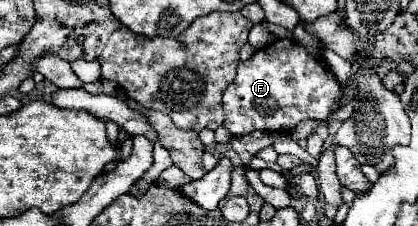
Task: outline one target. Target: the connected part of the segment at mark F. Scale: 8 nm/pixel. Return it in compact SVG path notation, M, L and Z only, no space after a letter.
M292 38L278 40L262 50L258 50L250 60L238 64L238 74L234 82L224 92L224 112L226 112L226 130L232 136L246 136L254 130L262 132L290 132L302 120L326 120L330 106L338 98L340 86L330 72L318 58L310 56L302 44Z

